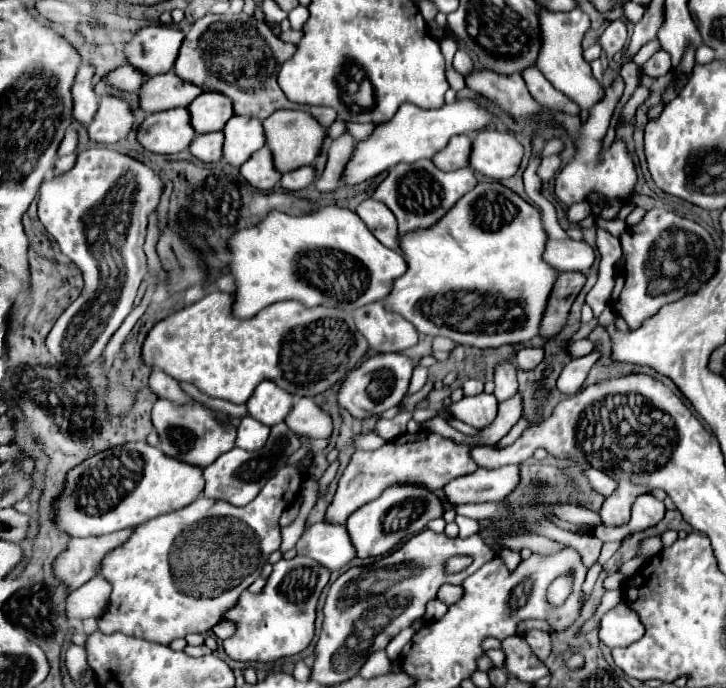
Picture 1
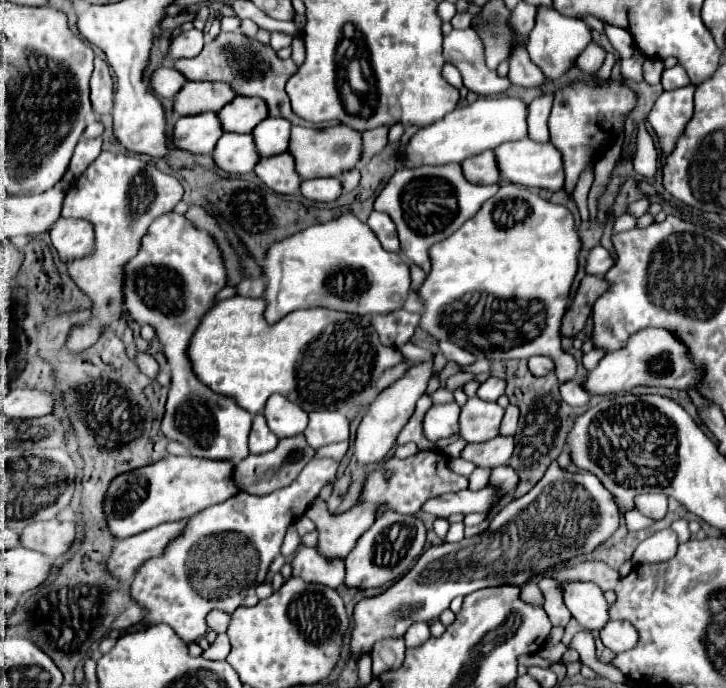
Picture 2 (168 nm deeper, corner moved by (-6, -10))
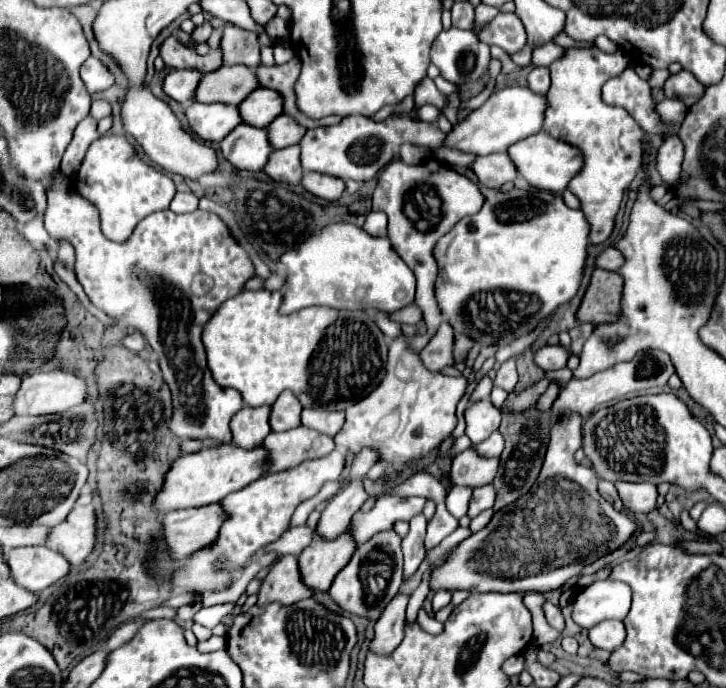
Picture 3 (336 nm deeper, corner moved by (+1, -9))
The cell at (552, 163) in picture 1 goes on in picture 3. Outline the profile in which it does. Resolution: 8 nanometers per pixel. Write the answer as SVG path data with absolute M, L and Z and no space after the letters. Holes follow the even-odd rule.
M597 47L593 49L567 49L569 55L565 59L557 59L551 69L551 89L547 95L547 109L545 109L545 119L543 119L543 131L551 137L557 137L565 143L571 143L577 147L583 155L583 167L579 173L569 181L569 191L581 199L581 211L585 213L587 223L591 225L591 243L603 243L613 229L613 219L619 211L623 191L631 185L635 173L641 167L641 151L643 151L643 133L641 127L637 127L637 121L623 109L623 107L613 107L603 103L601 99L601 87L605 81L621 75L625 67L629 65L629 59L623 55L623 51L615 53L603 53Z

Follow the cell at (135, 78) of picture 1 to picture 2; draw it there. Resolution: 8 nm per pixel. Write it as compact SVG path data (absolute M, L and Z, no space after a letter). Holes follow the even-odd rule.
M162 66L152 76L152 88L160 98L174 98L186 82L186 76L172 66Z

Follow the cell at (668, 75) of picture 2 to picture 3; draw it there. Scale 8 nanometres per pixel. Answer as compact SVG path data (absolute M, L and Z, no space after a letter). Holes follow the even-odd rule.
M679 71L667 77L663 91L665 91L665 97L681 99L685 105L691 107L703 95L705 87L689 71Z

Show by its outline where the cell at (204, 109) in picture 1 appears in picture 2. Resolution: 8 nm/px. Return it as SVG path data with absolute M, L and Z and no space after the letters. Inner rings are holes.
M236 96L232 104L226 104L220 112L220 122L224 132L252 132L256 124L268 118L268 106L260 98Z

